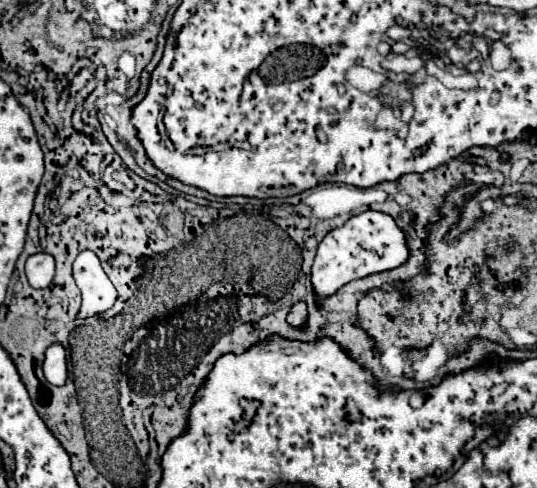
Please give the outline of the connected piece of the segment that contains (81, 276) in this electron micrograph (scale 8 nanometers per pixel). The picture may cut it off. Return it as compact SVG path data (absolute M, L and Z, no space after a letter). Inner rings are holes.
M83 251L77 255L73 265L73 277L83 295L81 309L77 313L79 319L97 317L111 309L117 301L117 291L105 275L99 257L93 251Z

